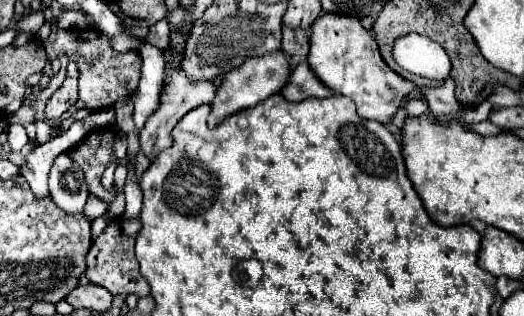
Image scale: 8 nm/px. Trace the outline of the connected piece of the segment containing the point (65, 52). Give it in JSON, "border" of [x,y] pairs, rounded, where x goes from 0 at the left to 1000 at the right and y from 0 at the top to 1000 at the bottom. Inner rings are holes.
{"border":[[[99,82],[95,120],[84,127],[84,152],[92,177],[126,177],[149,196],[153,215],[153,304],[141,342],[172,342],[191,348],[214,335],[229,304],[248,304],[267,253],[267,209],[271,184],[260,158],[221,165],[214,152],[214,127],[191,108],[183,89],[164,95],[115,95]]]}

